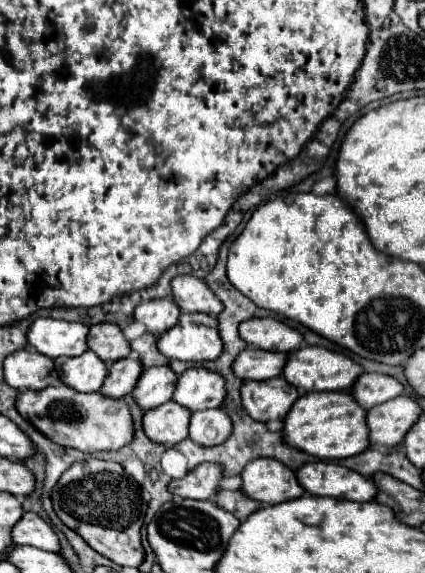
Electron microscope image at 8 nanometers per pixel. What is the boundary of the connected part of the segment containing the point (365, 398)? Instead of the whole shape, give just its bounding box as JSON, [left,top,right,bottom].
[352,373,404,409]

